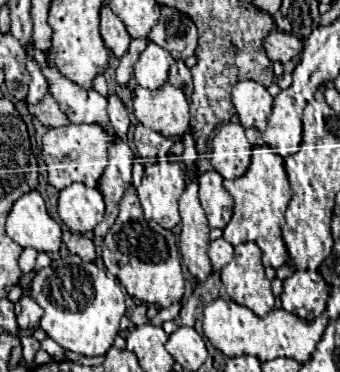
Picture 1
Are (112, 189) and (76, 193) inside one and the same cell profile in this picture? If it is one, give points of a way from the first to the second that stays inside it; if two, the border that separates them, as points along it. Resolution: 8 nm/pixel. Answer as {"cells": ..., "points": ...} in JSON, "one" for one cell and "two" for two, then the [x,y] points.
{"cells":"two","points":[[93,231],[97,227],[97,224],[100,224],[101,220],[103,220],[106,208],[103,195],[99,187]]}

